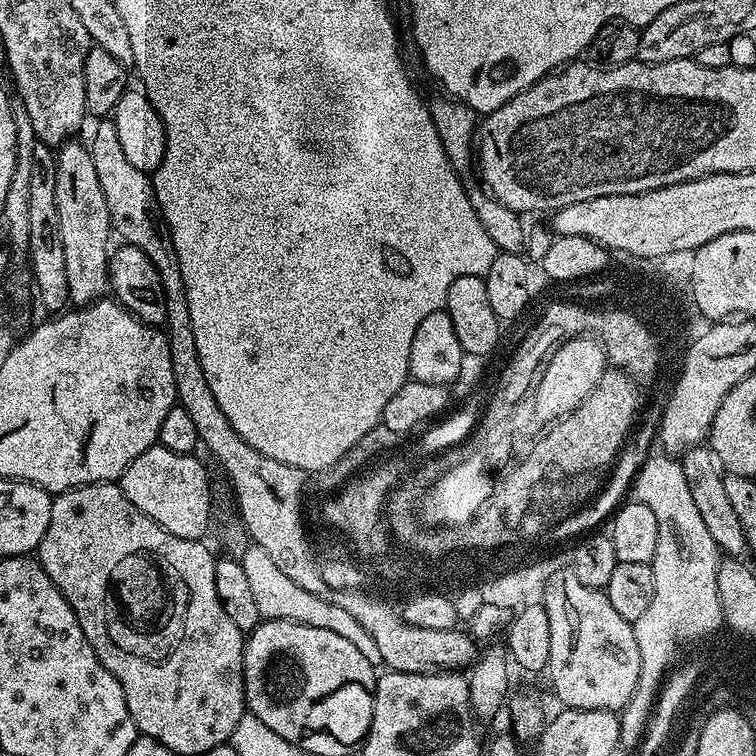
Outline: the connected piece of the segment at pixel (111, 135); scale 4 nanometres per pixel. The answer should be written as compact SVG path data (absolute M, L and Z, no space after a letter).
M104 118L96 128L96 137L90 143L93 162L97 166L98 178L101 179L102 190L110 198L111 215L118 218L121 216L128 224L133 224L142 231L157 232L158 242L163 248L172 252L172 238L168 235L168 225L164 223L164 211L160 209L158 189L153 177L145 169L140 168L128 156L122 148L122 142L118 140L118 130L111 119Z

